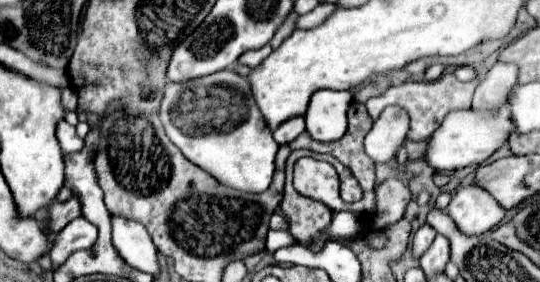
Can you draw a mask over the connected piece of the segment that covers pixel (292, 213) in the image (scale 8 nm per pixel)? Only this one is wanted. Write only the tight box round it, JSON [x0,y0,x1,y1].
[280,149,332,251]

